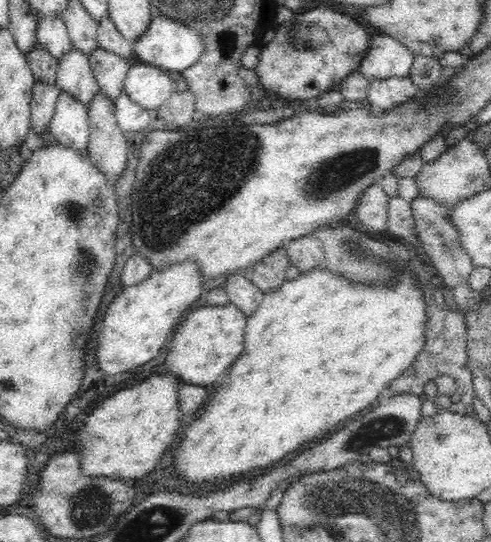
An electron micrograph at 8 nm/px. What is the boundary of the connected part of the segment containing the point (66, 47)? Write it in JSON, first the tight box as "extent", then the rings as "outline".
{"extent":[36,16,72,61],"outline":[[[60,16],[37,18],[36,38],[39,45],[58,61],[72,48],[65,22]]]}

